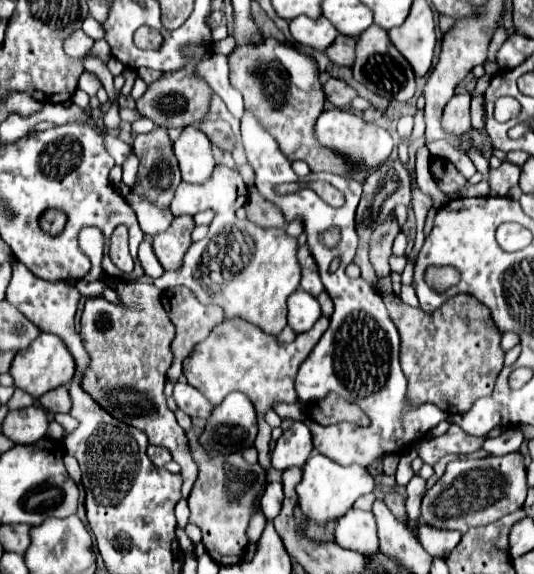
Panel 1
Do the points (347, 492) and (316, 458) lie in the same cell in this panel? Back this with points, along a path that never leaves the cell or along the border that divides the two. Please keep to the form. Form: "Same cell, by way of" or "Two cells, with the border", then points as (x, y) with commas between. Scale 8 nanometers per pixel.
Same cell, by way of (325, 481)

